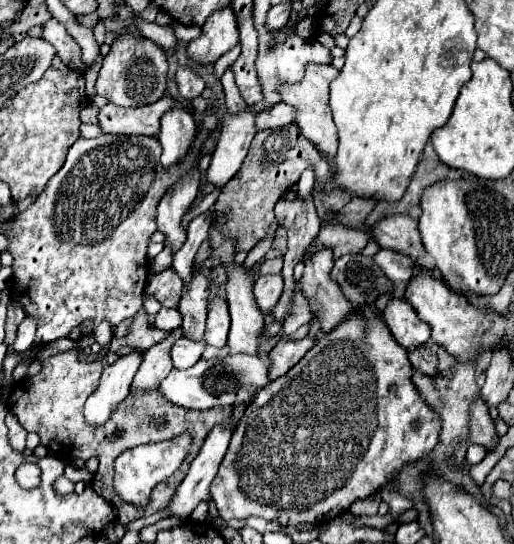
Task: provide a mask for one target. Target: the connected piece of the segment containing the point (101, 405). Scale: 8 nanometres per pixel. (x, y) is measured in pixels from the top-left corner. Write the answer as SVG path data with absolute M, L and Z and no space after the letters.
M131 351L119 357L113 365L103 369L99 387L89 395L85 403L85 421L91 427L99 427L109 421L113 409L129 395L129 387L137 367L141 365L141 351Z

